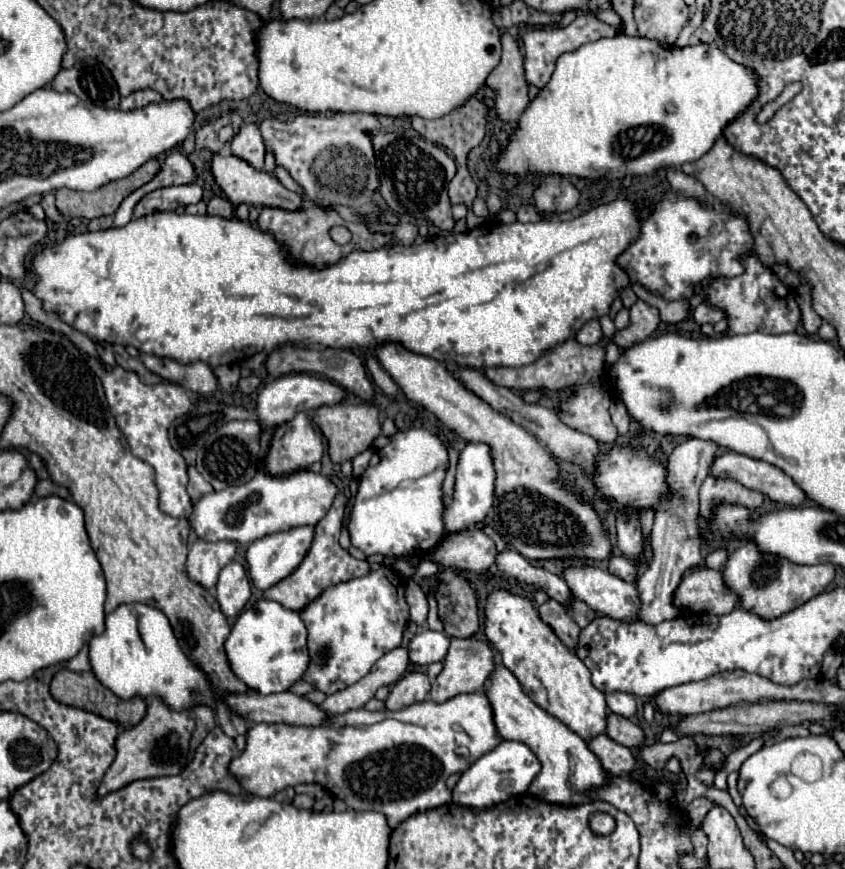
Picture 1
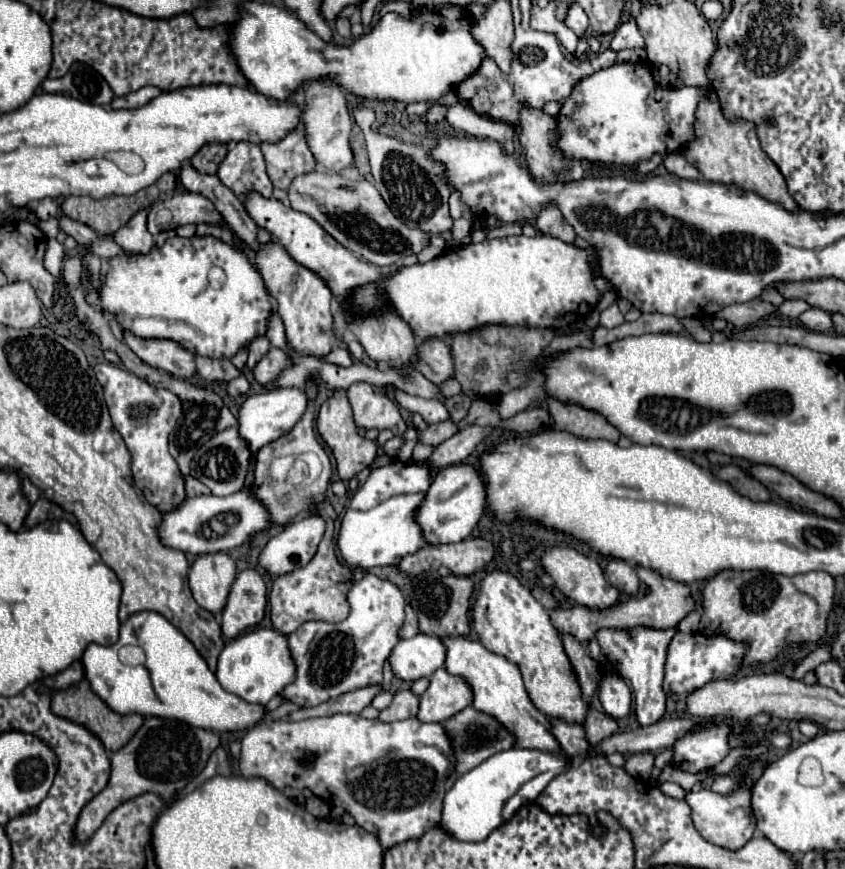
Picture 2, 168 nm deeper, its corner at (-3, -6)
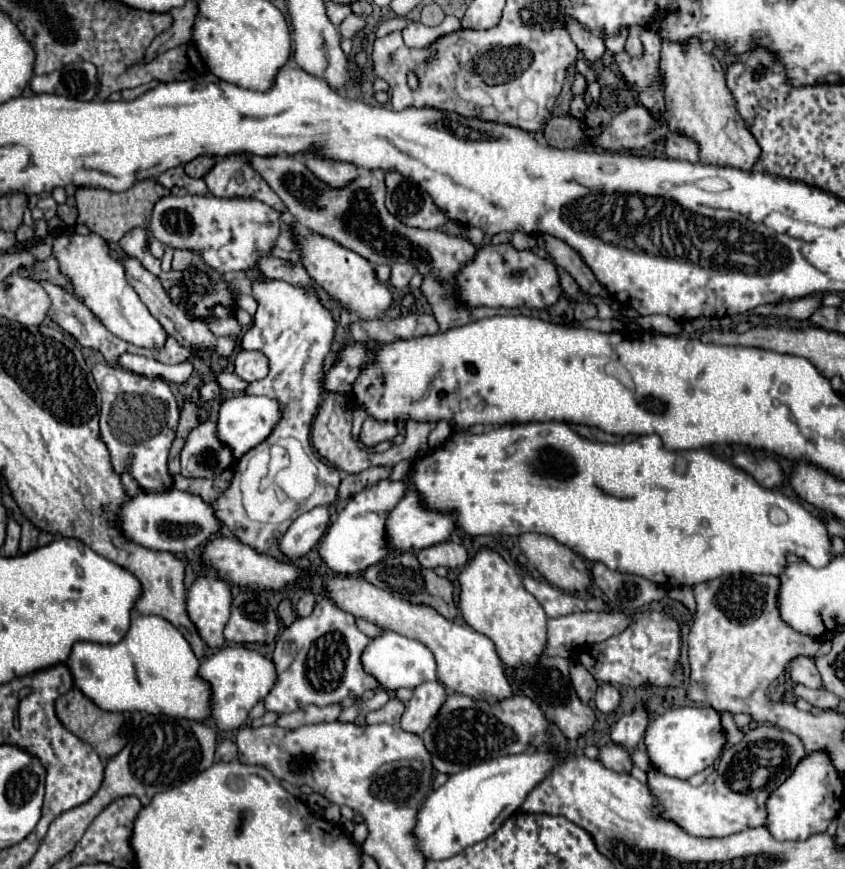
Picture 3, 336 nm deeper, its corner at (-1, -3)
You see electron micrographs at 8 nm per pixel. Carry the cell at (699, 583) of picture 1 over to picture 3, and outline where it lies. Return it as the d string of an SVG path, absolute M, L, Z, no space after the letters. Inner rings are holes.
M576 613L576 615L564 615L564 617L556 617L556 619L548 619L548 639L546 639L546 649L544 655L548 657L572 657L572 653L576 651L576 647L582 647L586 643L600 643L606 641L608 637L620 635L628 623L630 623L630 615L626 613Z

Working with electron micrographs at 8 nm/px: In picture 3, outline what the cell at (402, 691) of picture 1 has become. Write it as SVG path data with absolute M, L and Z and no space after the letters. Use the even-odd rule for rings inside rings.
M392 697L382 709L378 711L370 711L366 715L366 723L368 725L376 725L376 723L386 723L386 725L396 725L400 721L400 715L404 713L404 703L398 701L396 697Z

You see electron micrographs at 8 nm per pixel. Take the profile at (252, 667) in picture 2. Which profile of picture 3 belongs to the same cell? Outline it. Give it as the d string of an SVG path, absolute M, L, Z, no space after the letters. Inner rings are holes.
M226 645L218 649L218 653L200 663L198 675L210 685L210 717L220 731L240 729L246 723L250 709L264 699L272 689L272 683L276 683L276 669L272 667L272 661L244 645Z

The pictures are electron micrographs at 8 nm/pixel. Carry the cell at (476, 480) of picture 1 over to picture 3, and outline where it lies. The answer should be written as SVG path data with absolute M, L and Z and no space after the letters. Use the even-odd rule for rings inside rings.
M408 487L406 495L390 511L390 515L386 519L384 541L386 541L388 549L402 549L402 551L414 551L416 553L424 547L446 541L454 527L456 527L456 523L452 523L452 515L436 515L434 511L424 511L424 507L420 507L420 499L416 499L416 491L412 491L412 487Z

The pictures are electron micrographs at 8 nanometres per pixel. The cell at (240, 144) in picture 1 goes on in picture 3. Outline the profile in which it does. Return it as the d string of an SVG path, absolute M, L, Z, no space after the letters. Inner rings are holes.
M244 155L226 157L224 161L218 161L212 171L204 177L206 187L212 195L224 197L224 195L252 195L264 203L268 203L278 213L287 211L280 197L248 167L248 161Z

